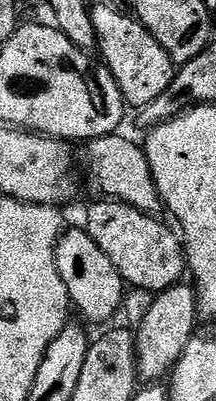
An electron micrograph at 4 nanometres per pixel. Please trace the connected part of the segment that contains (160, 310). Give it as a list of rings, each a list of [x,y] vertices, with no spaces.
[[[179,283],[170,289],[165,289],[163,293],[157,294],[148,311],[144,315],[142,324],[136,329],[136,344],[138,347],[138,371],[141,380],[146,383],[158,383],[163,380],[173,370],[175,363],[184,355],[184,347],[188,347],[190,338],[195,336],[194,324],[199,324],[198,296],[194,293],[194,286],[190,283]]]

